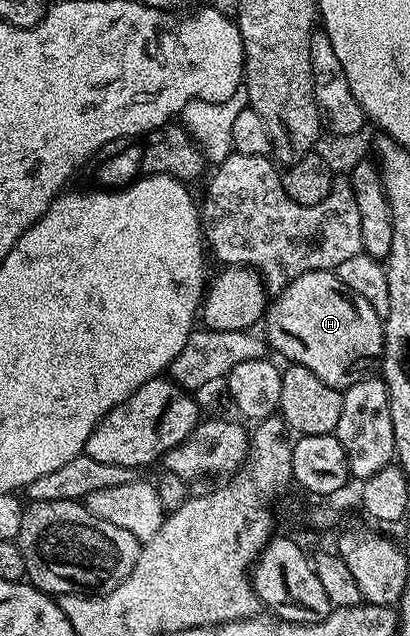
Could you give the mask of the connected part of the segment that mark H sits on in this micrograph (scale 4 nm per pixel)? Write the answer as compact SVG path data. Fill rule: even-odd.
M333 271L309 272L291 280L285 290L269 301L264 317L265 324L264 339L273 351L275 348L283 356L283 361L312 370L312 374L316 374L320 382L328 382L328 386L339 390L365 380L379 367L382 347L386 341L383 317L378 316L372 306L368 306L366 299L355 300L350 289L339 282Z

